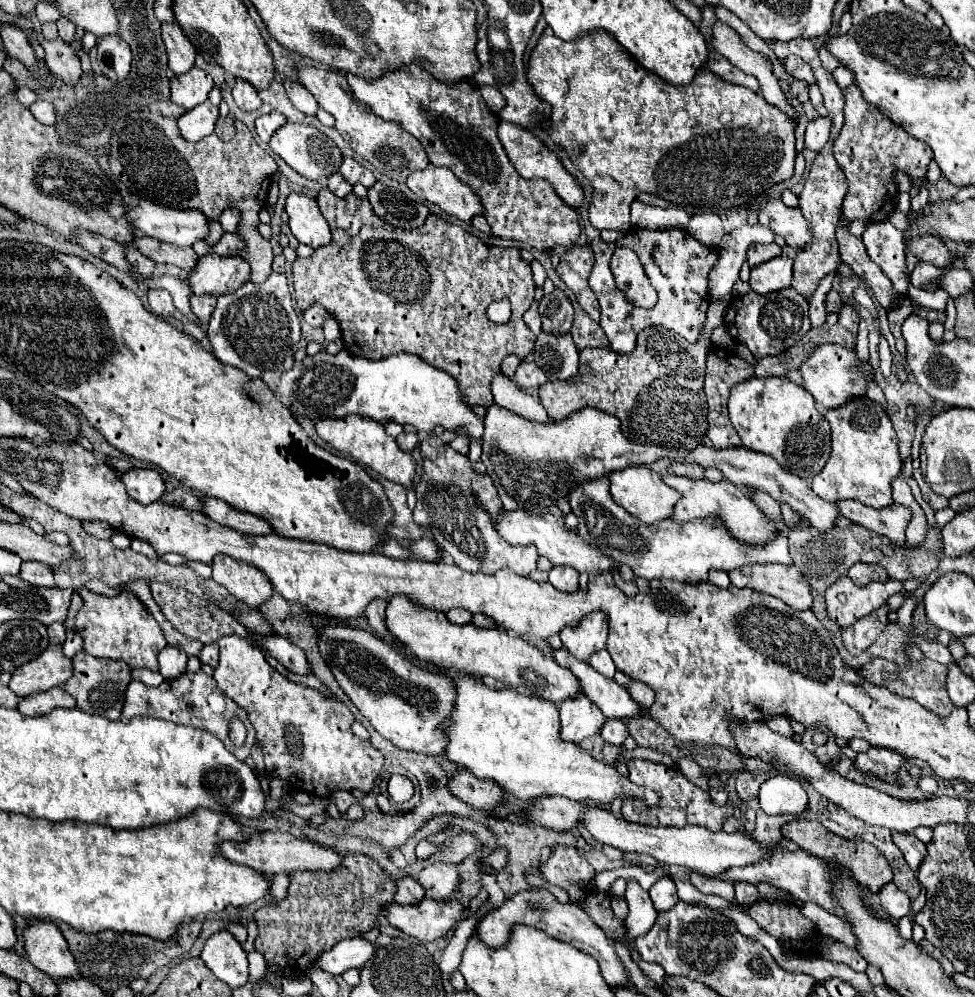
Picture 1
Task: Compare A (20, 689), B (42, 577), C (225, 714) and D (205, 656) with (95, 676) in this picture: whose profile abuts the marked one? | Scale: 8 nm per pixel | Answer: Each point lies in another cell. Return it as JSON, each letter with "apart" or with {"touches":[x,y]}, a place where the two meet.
{"A":{"touches":[71,675]},"B":"apart","C":{"touches":[124,698]},"D":"apart"}

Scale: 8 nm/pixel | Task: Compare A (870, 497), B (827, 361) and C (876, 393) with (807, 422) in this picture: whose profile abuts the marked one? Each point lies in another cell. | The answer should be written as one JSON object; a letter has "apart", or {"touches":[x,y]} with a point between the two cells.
{"A":{"touches":[830,447]},"B":{"touches":[813,400]},"C":"apart"}

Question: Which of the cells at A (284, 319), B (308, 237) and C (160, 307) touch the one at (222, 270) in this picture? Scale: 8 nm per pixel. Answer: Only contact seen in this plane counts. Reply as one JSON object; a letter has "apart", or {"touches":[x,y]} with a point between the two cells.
{"A":{"touches":[234,290]},"B":"apart","C":"apart"}

